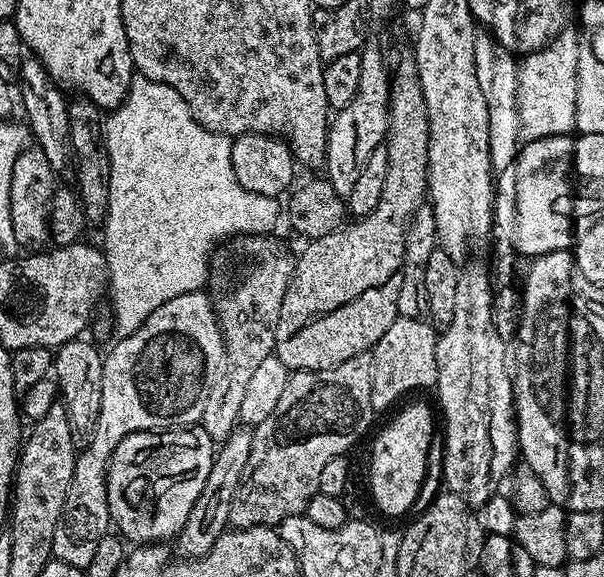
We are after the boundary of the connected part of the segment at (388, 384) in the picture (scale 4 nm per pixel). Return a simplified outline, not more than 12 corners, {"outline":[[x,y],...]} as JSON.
{"outline":[[397,317],[372,348],[371,404],[437,384],[438,331]]}

